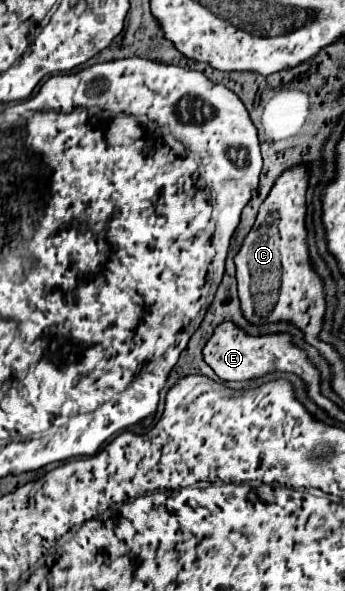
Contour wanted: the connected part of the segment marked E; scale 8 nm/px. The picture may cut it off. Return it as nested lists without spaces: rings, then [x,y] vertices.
[[[227,321],[227,323],[221,323],[213,331],[211,339],[207,341],[207,345],[203,349],[203,355],[205,355],[205,363],[223,381],[245,381],[245,379],[263,377],[271,371],[287,371],[287,373],[295,373],[307,385],[309,397],[315,403],[321,399],[321,395],[319,395],[319,371],[315,369],[315,365],[311,361],[305,359],[305,353],[301,349],[291,345],[289,335],[249,337],[237,325]]]

